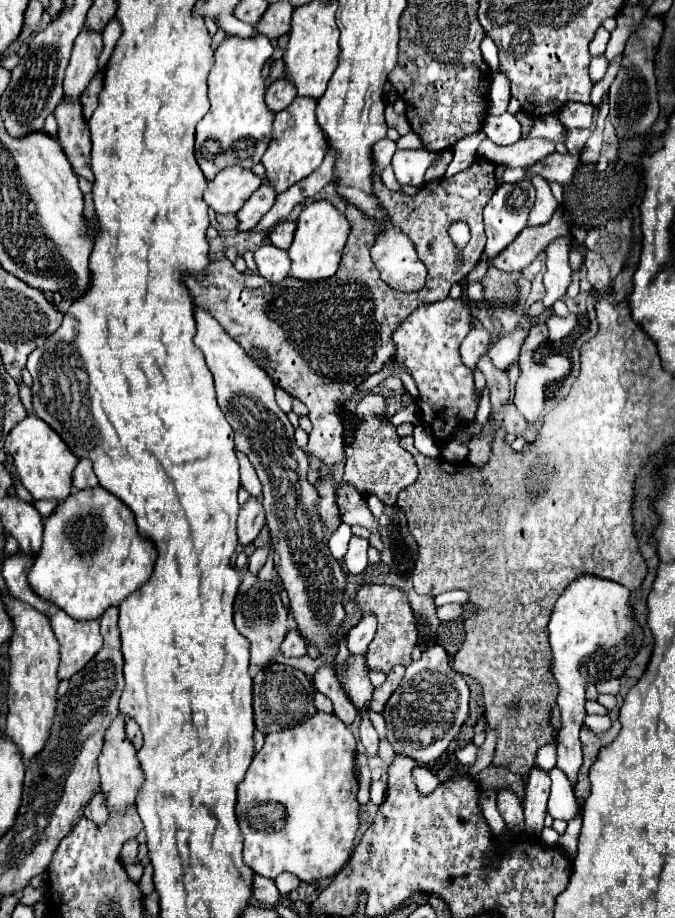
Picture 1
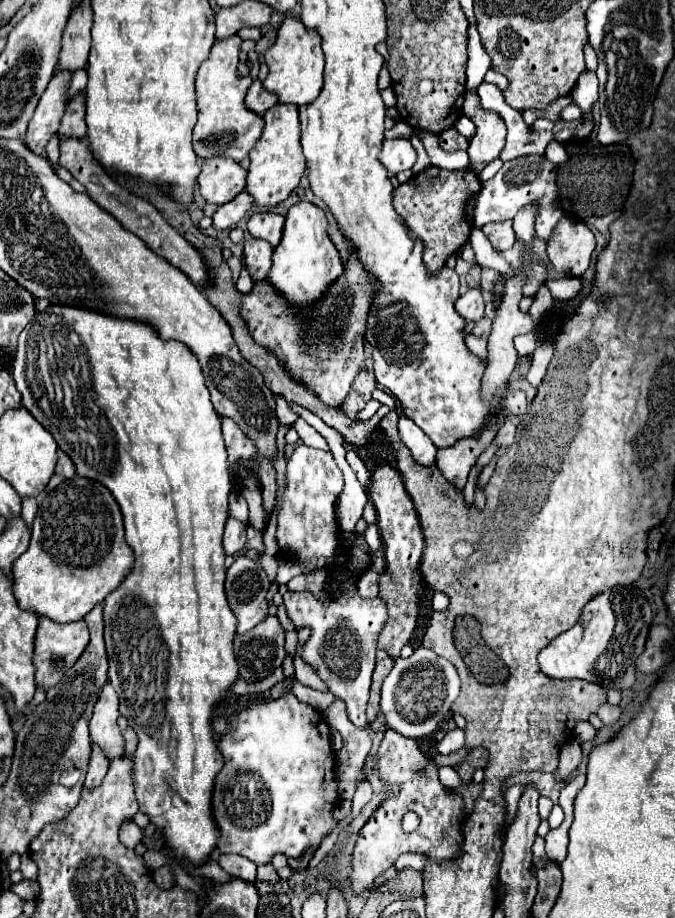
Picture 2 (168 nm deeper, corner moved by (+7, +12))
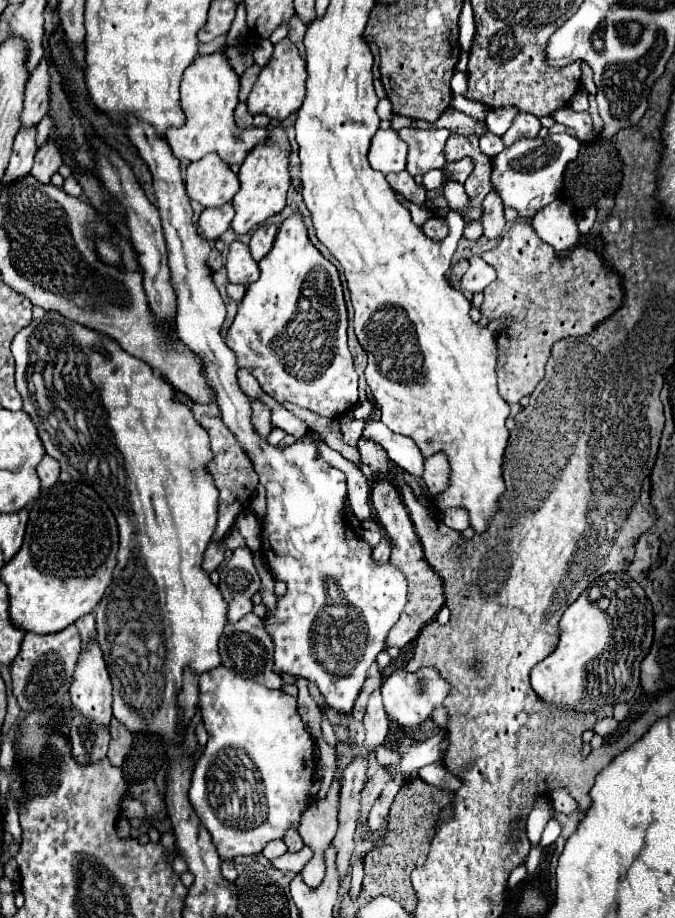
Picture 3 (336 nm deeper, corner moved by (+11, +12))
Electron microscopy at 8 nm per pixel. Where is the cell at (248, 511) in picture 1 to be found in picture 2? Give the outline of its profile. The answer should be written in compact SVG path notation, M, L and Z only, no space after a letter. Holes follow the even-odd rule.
M229 517L227 519L227 525L225 525L225 535L223 535L223 549L227 555L233 555L235 551L241 551L243 545L245 545L245 531L247 531L247 525L235 517Z

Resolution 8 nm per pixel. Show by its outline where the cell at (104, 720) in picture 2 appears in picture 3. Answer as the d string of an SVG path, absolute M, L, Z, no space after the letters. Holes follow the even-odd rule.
M89 643L83 647L73 671L69 697L73 707L85 717L93 719L101 727L109 725L113 701L111 679L101 655L101 647L97 647L97 643Z

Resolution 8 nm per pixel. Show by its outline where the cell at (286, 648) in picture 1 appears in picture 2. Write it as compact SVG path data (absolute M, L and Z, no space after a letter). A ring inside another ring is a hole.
M269 615L245 635L235 635L233 645L239 675L247 681L261 681L263 667L279 667L285 657L285 629L275 615Z

